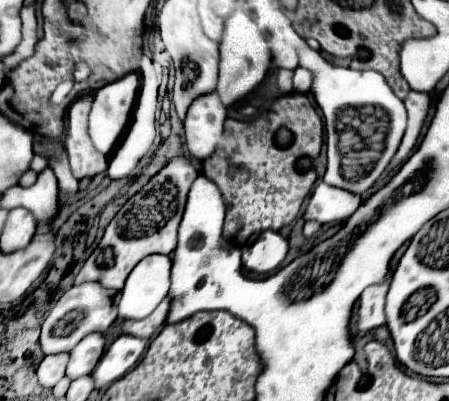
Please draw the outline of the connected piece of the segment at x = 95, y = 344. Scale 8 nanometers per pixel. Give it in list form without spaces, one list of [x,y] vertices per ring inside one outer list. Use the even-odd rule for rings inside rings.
[[[90,333],[86,335],[72,351],[70,351],[70,363],[66,369],[66,375],[70,379],[78,379],[84,375],[90,375],[96,363],[100,361],[104,353],[106,339],[102,333]]]

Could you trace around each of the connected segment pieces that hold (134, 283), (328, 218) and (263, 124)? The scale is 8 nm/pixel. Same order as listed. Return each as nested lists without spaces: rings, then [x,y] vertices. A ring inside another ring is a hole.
[[[168,255],[144,257],[134,267],[120,293],[120,319],[144,319],[160,305],[170,289],[170,267]]]
[[[318,183],[310,195],[304,211],[304,221],[318,221],[320,225],[338,223],[348,219],[360,205],[360,195],[348,193],[344,189]]]
[[[292,93],[286,97],[280,97],[270,111],[262,113],[254,121],[236,121],[228,119],[226,127],[226,141],[224,147],[218,149],[210,159],[204,161],[202,173],[214,181],[226,201],[226,221],[224,221],[224,239],[228,243],[240,243],[248,245],[256,241],[256,237],[266,231],[274,229],[280,231],[288,223],[294,221],[294,217],[300,211],[300,205],[304,197],[310,193],[314,181],[316,181],[316,171],[314,169],[302,169],[300,161],[302,159],[316,159],[320,155],[322,143],[324,143],[324,125],[322,119],[318,117],[316,109],[310,105],[306,95]]]

